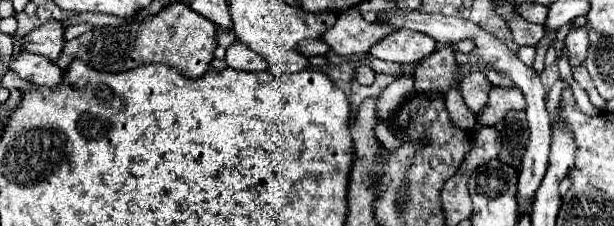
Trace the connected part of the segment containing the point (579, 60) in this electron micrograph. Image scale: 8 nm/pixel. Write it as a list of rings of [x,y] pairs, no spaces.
[[[570,27],[566,33],[566,49],[570,67],[582,65],[588,53],[588,29],[586,27]]]

